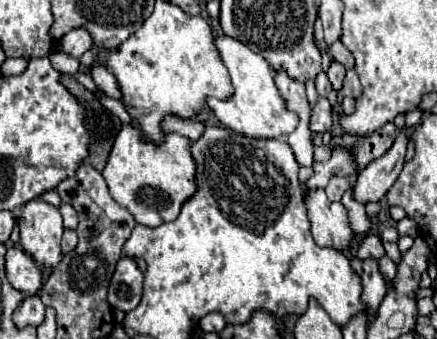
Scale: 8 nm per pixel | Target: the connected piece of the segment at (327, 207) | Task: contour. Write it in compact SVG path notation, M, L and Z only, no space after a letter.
M316 189L306 195L306 209L314 241L320 247L334 247L342 253L352 251L354 231L350 231L350 219L342 203L328 201L324 189Z

